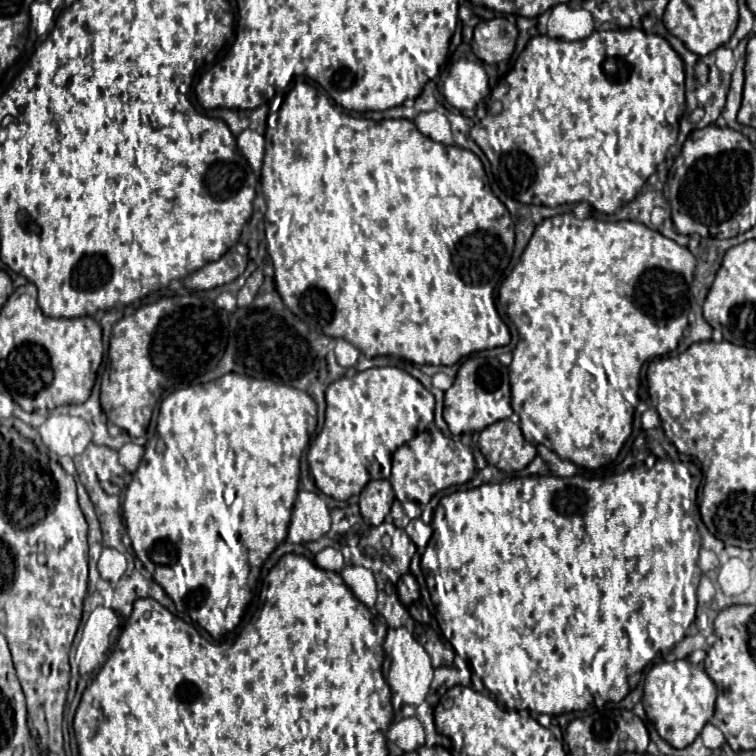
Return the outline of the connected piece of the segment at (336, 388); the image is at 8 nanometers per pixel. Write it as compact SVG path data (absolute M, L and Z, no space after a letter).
M396 366L370 368L340 378L326 388L326 402L326 422L310 444L308 464L316 486L336 500L360 494L368 480L388 479L394 450L434 420L434 396Z

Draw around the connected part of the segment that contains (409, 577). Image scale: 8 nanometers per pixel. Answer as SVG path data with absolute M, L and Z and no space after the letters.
M410 572L400 578L396 584L396 589L400 601L405 606L409 607L420 601L418 582Z

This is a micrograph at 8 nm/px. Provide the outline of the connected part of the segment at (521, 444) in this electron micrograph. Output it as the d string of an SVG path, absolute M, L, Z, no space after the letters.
M500 420L484 428L478 444L488 464L500 468L502 472L524 470L538 454L536 446L524 440L520 426L512 420Z

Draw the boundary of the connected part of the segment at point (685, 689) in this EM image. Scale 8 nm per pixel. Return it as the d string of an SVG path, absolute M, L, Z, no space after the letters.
M690 660L662 662L650 668L644 682L642 704L646 717L654 725L658 734L674 748L686 748L702 732L704 724L714 714L716 686L702 666L690 664Z

